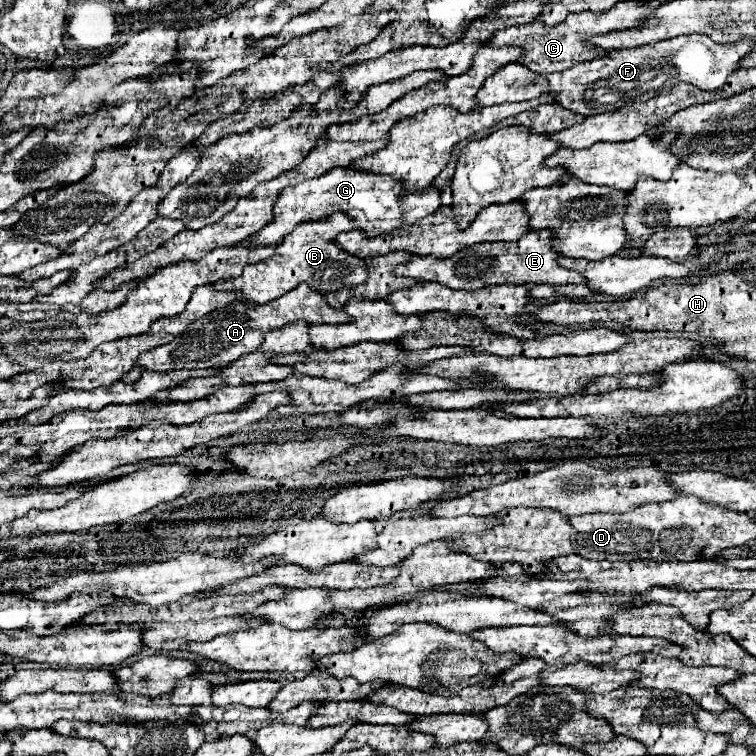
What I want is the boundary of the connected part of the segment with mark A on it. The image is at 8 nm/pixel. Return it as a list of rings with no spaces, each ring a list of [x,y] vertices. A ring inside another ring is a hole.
[[[297,285],[289,293],[277,297],[271,303],[259,305],[251,301],[237,301],[231,303],[225,309],[217,309],[209,315],[205,315],[199,321],[193,321],[185,333],[177,335],[169,345],[161,345],[157,349],[151,349],[141,355],[137,361],[137,367],[131,369],[123,381],[135,381],[139,377],[141,367],[153,369],[153,371],[173,371],[173,369],[195,369],[195,367],[223,367],[245,353],[251,353],[261,345],[265,335],[273,329],[281,329],[295,321],[309,321],[309,323],[345,323],[351,321],[351,317],[343,309],[335,309],[327,303],[325,295],[319,291],[309,289],[309,285]]]

